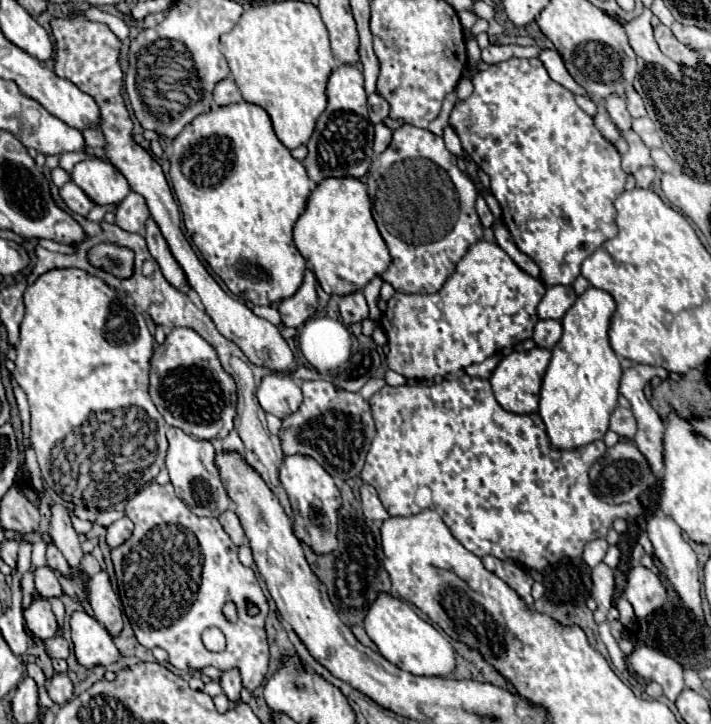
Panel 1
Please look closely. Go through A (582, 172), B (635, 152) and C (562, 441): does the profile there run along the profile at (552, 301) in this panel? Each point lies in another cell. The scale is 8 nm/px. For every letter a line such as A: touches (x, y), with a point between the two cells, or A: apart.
A: touches (559, 283)
B: apart
C: touches (569, 308)

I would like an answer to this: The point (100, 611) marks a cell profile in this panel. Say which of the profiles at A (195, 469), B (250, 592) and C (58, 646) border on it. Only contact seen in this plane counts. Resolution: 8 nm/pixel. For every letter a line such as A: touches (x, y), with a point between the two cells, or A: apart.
A: apart
B: touches (120, 602)
C: apart

